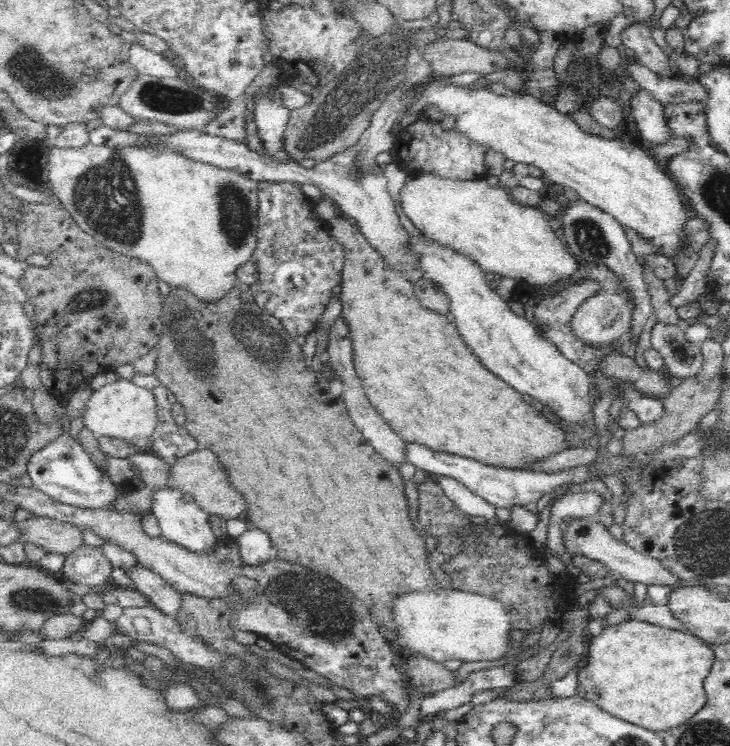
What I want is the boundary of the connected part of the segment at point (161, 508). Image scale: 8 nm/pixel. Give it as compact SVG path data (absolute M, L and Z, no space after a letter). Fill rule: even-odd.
M167 484L158 487L150 500L149 512L156 516L162 537L193 551L208 551L214 548L218 538L211 527L209 514L194 501L194 498L188 496L182 489Z

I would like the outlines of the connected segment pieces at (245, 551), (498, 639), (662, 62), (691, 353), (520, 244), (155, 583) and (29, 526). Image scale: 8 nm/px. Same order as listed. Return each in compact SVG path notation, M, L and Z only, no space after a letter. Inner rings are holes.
M262 529L245 530L238 536L241 559L252 566L262 566L275 557L272 539Z
M436 589L430 592L414 592L406 594L404 598L398 600L399 638L396 642L404 649L412 651L415 655L430 658L436 663L445 663L451 660L462 660L466 662L480 662L502 660L510 657L512 652L512 622L508 619L506 610L507 603L501 599L482 596L458 589Z
M632 24L622 34L622 45L634 50L638 61L660 78L680 76L674 61L652 39L645 24Z
M658 321L651 331L651 346L663 358L663 372L680 380L694 377L704 364L701 345L690 342L680 325L668 326Z
M432 175L410 178L400 190L400 206L418 231L438 246L469 256L484 273L493 272L500 276L510 276L516 282L526 282L534 288L558 290L562 284L572 282L580 264L550 227L550 217L537 207L522 205L511 198L508 189L492 187L486 179L448 180Z
M142 566L134 568L127 573L133 582L135 590L140 591L152 607L156 607L164 614L176 616L182 608L182 598L170 583L166 582L159 574Z
M32 516L18 521L18 525L22 526L22 533L25 534L22 543L32 542L49 553L66 557L85 545L83 532L74 523Z

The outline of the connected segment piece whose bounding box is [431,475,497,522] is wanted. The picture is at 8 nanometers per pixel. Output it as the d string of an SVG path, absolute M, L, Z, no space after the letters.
M431 476L443 488L445 495L452 499L460 507L460 510L471 518L484 522L496 516L497 508L486 499L470 492L462 482L448 476Z

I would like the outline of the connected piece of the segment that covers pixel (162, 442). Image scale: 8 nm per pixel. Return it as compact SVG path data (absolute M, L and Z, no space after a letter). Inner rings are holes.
M159 385L152 392L157 404L157 424L147 450L168 463L174 463L198 450L199 444L184 426L174 421L172 404L168 401L169 389Z

